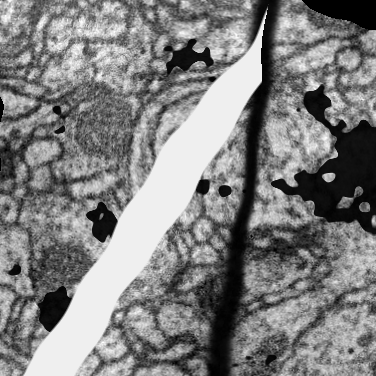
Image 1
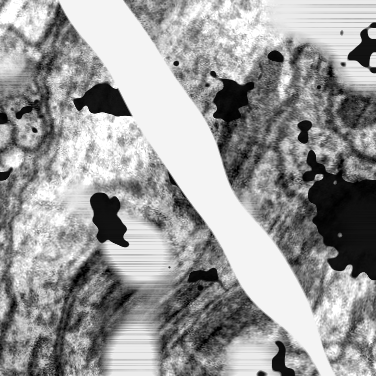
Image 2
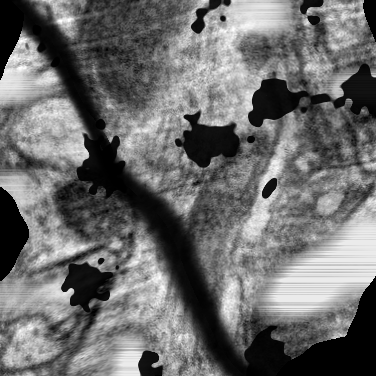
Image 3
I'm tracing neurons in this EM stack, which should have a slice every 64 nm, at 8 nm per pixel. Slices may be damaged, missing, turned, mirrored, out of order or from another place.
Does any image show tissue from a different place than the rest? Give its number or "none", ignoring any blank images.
1

